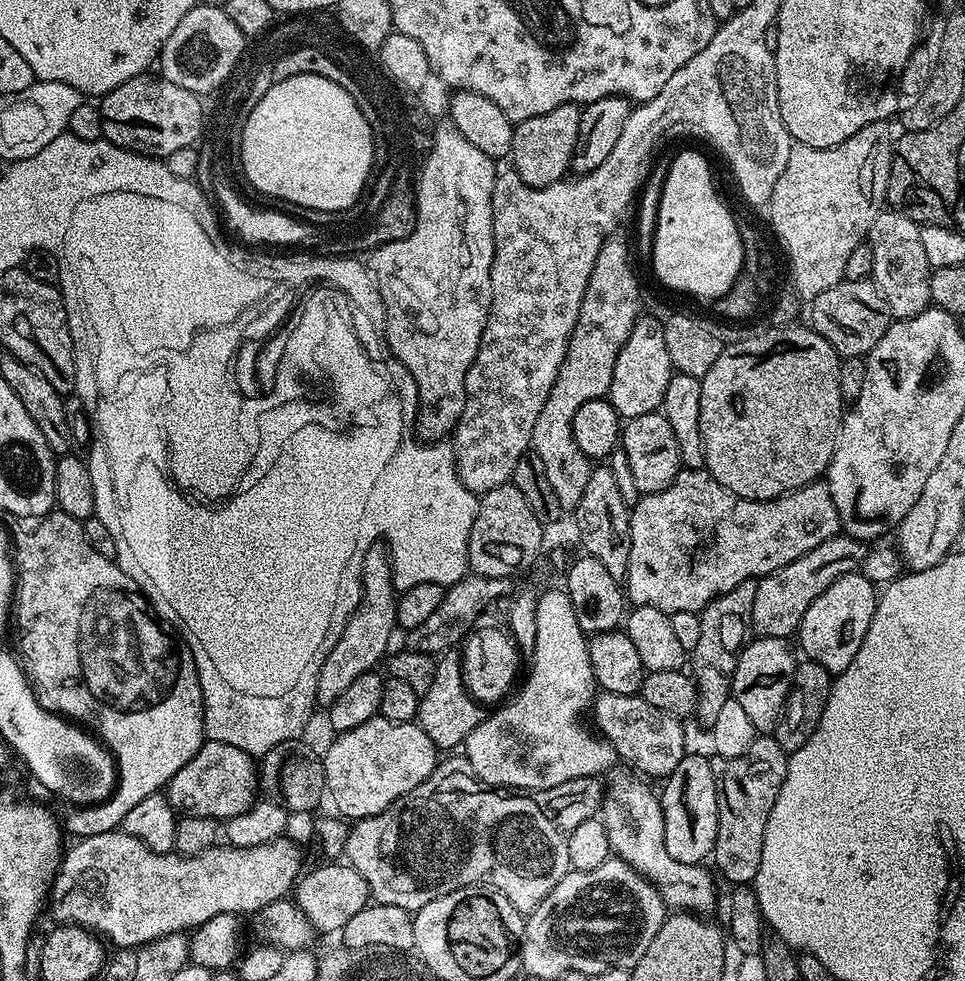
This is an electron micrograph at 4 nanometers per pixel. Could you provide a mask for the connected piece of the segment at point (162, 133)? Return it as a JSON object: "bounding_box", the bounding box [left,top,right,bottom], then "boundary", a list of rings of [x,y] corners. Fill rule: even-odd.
{"bounding_box":[99,74,206,158],"boundary":[[[145,74],[130,78],[114,90],[107,92],[99,101],[103,139],[131,152],[141,152],[143,156],[167,158],[170,154],[174,154],[174,150],[193,147],[201,139],[206,123],[206,108],[204,112],[200,100],[201,97],[197,93],[182,90],[182,86],[174,86],[174,82],[165,80],[159,74]]]}

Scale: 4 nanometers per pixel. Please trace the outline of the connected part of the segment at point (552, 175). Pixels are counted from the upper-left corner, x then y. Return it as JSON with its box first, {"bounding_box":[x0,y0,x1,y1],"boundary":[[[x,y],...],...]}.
{"bounding_box":[510,104,581,188],"boundary":[[[563,104],[558,110],[550,110],[550,114],[538,114],[538,118],[526,118],[519,121],[512,130],[512,151],[510,153],[511,171],[522,178],[522,182],[531,188],[545,188],[554,182],[565,179],[572,166],[572,155],[580,133],[581,109],[575,104]]]}

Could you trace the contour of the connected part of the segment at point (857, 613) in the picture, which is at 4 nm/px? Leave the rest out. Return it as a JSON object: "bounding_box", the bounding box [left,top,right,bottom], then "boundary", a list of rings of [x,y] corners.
{"bounding_box":[798,571,878,674],"boundary":[[[860,571],[851,572],[837,578],[830,587],[822,590],[814,602],[810,602],[810,610],[806,610],[806,618],[802,618],[798,641],[803,655],[809,660],[818,662],[826,671],[838,674],[854,662],[854,654],[858,654],[858,646],[862,646],[862,638],[866,638],[866,630],[870,630],[870,622],[874,618],[874,610],[878,599],[877,585],[872,584]]]}

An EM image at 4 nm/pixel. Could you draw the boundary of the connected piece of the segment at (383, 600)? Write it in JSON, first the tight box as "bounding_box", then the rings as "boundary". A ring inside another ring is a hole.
{"bounding_box":[316,543,398,706],"boundary":[[[376,543],[362,562],[361,601],[346,622],[341,637],[322,664],[318,673],[316,704],[327,706],[339,698],[359,676],[373,671],[376,663],[389,655],[388,643],[398,632],[396,602],[398,589],[392,585],[392,562],[390,553],[383,543]]]}

